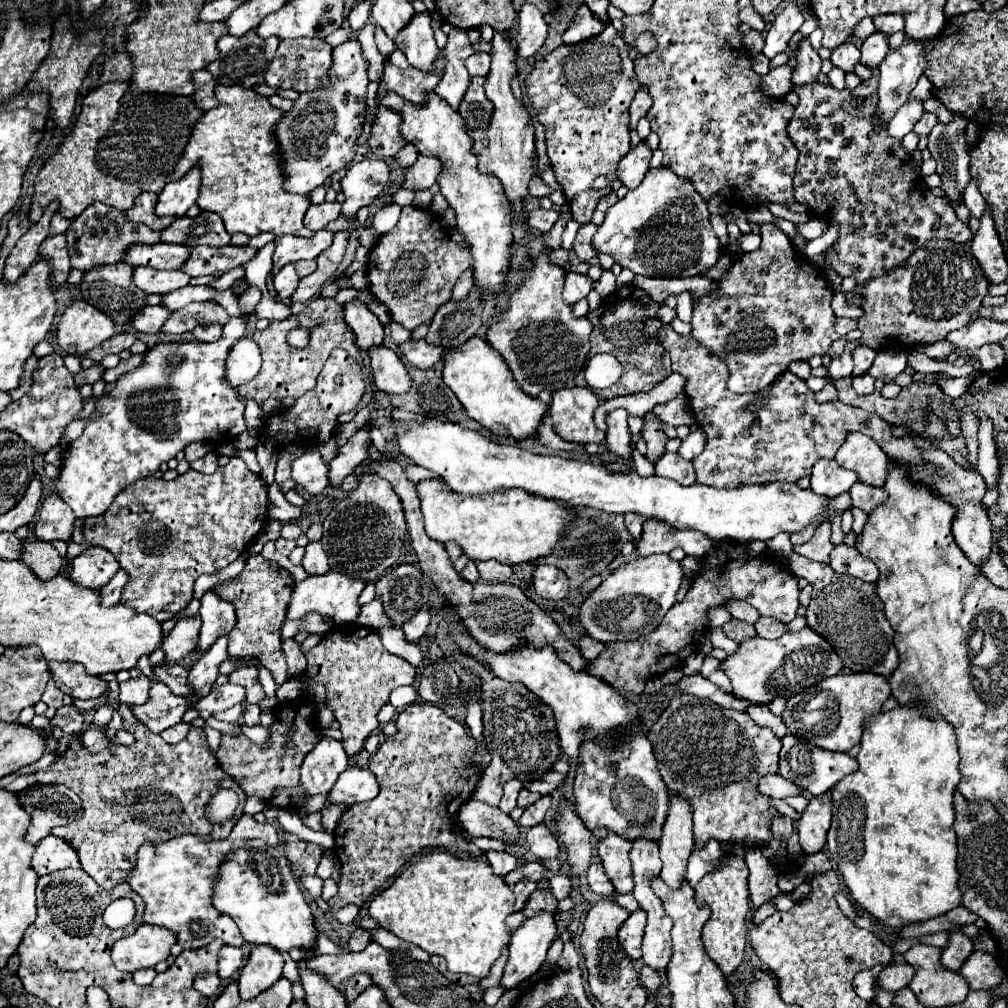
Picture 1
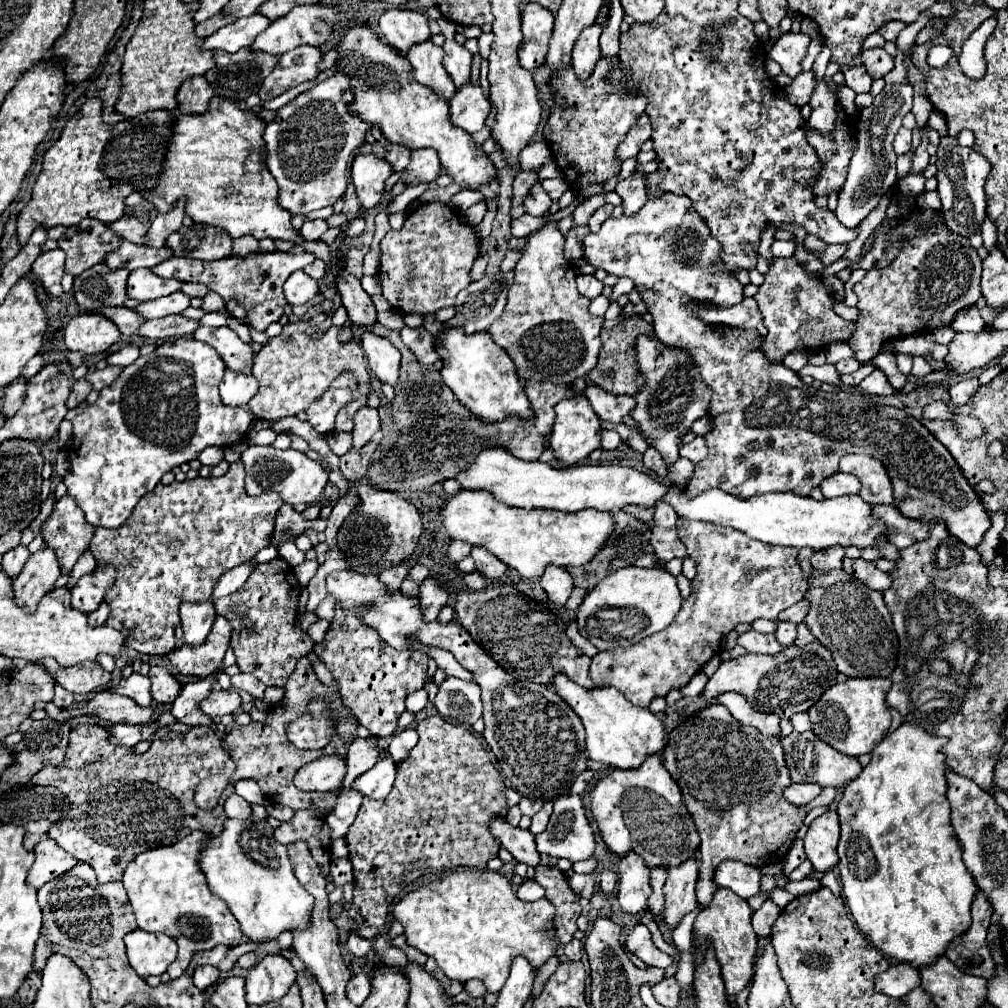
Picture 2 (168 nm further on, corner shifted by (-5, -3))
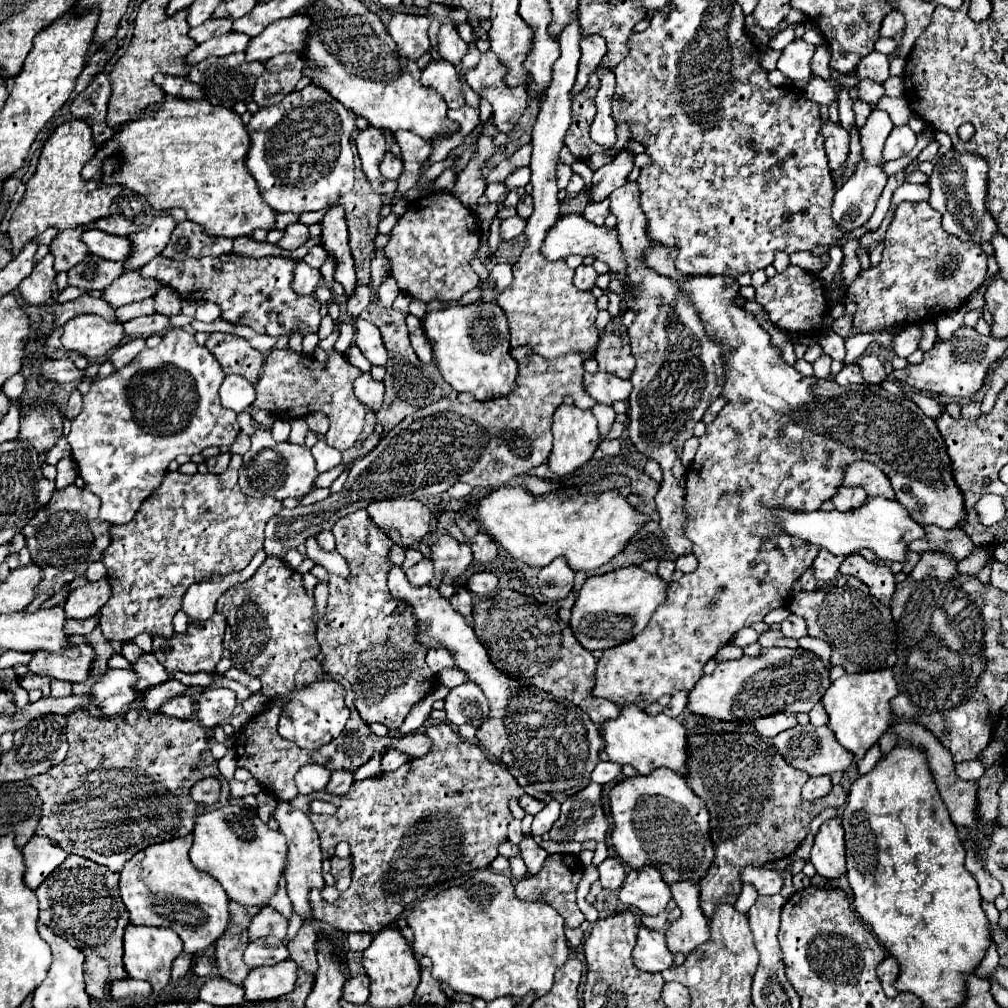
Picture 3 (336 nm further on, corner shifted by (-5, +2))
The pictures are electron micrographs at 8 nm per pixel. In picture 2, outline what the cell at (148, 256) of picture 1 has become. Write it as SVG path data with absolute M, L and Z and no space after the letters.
M121 240L119 248L111 254L107 254L105 264L113 270L125 268L125 270L137 270L137 268L153 268L159 262L171 258L171 250L165 248L149 248L143 244L131 244Z

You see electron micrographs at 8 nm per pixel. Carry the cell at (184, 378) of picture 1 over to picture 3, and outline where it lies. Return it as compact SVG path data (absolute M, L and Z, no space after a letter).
M173 327L163 335L157 347L145 347L129 365L91 385L89 393L83 395L81 413L71 421L67 441L77 463L79 477L85 481L85 489L101 499L101 521L111 525L129 523L145 497L159 487L161 477L167 473L167 465L177 455L197 455L207 447L229 447L235 441L239 433L237 413L225 409L219 401L223 379L225 373L219 361L215 361L215 357L195 341L195 335Z

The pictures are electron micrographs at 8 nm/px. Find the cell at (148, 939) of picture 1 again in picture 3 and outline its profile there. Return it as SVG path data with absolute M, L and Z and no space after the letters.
M129 925L125 929L125 969L131 979L147 979L153 985L153 993L161 993L169 983L169 971L173 959L183 951L183 943L177 933L163 927L137 927Z

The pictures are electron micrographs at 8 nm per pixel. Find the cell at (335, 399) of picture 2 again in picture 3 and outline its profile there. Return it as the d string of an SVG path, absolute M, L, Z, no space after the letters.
M309 413L305 419L307 419L309 429L313 433L317 433L317 435L327 433L327 429L329 429L329 417L325 413Z

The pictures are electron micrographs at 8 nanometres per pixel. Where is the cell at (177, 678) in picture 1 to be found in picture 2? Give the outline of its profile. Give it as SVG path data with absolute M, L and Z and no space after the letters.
M151 666L149 678L151 678L153 702L167 702L167 704L171 704L177 698L179 690L181 690L181 684L165 668Z

